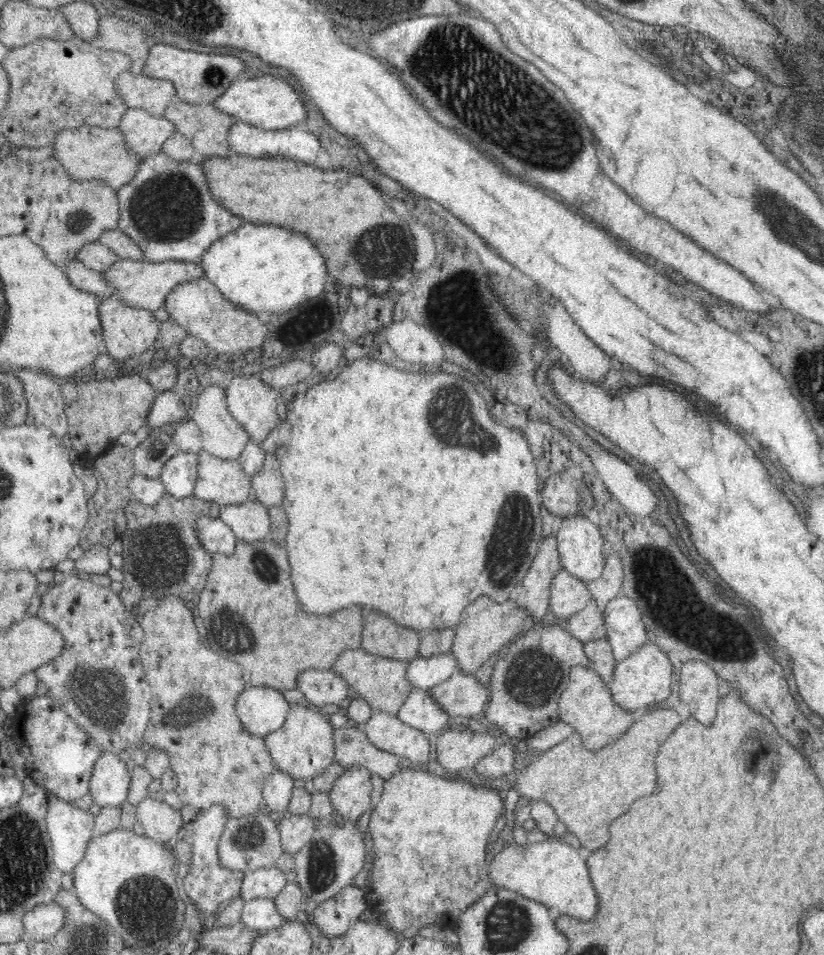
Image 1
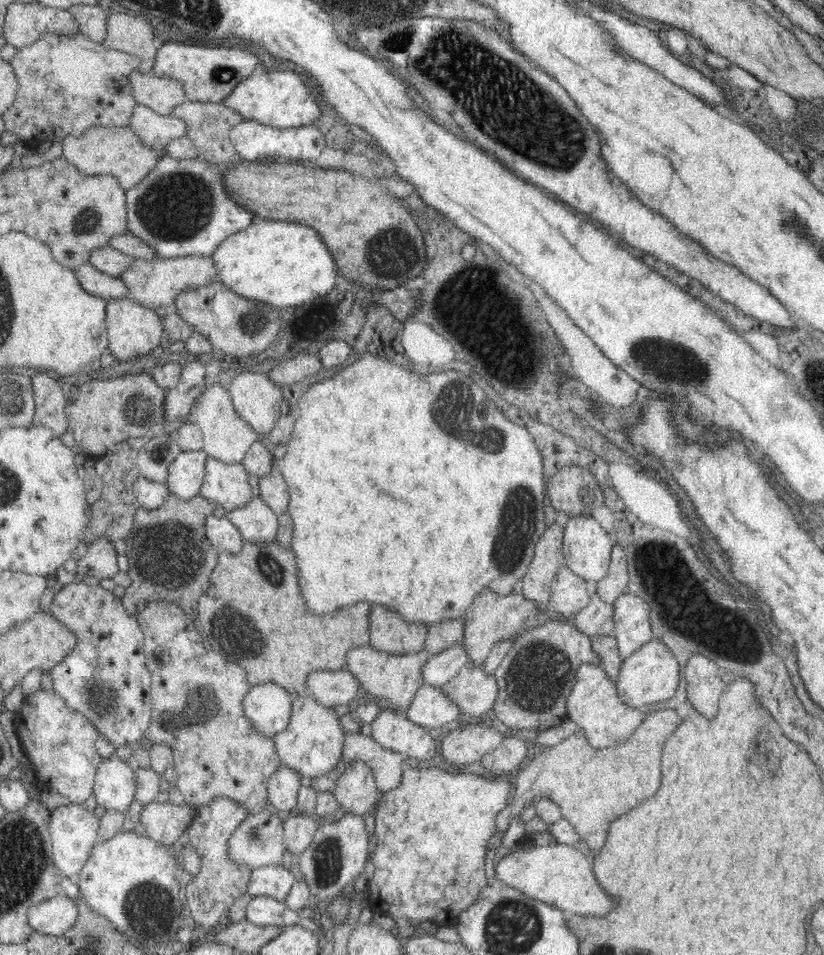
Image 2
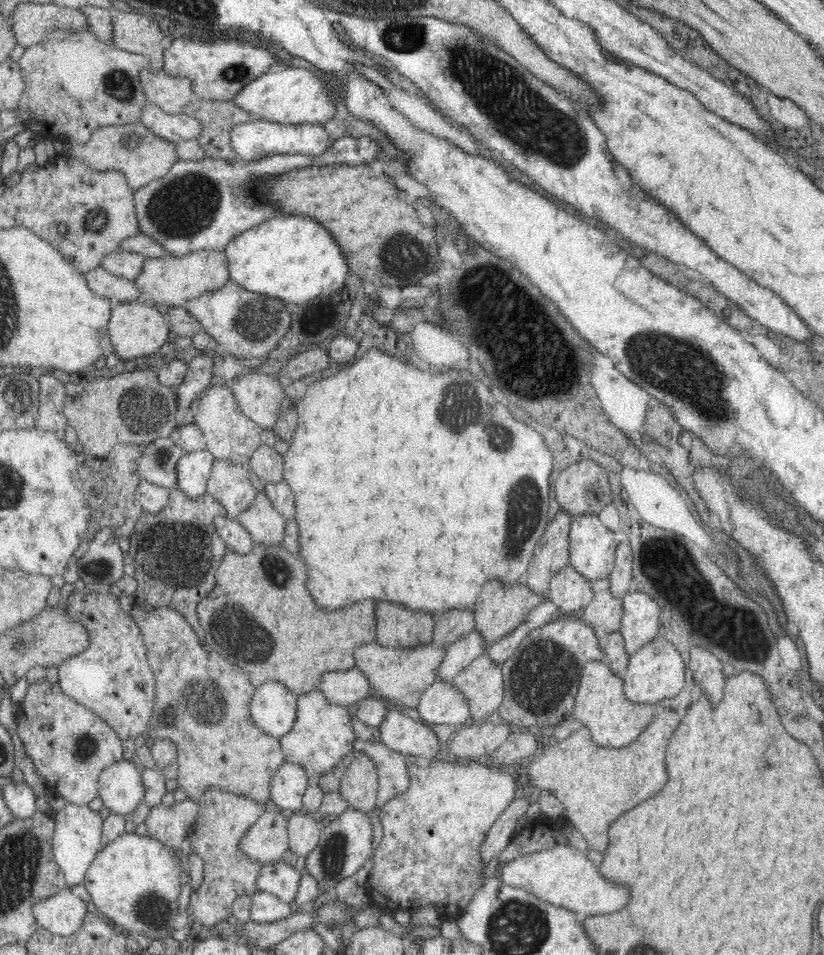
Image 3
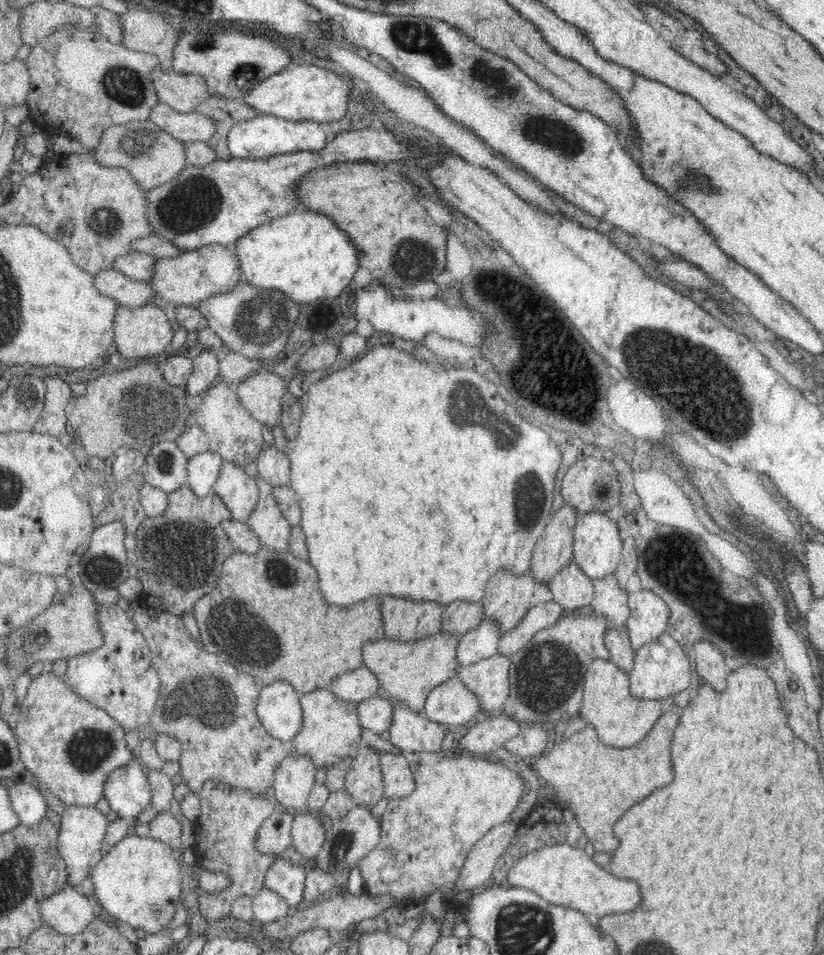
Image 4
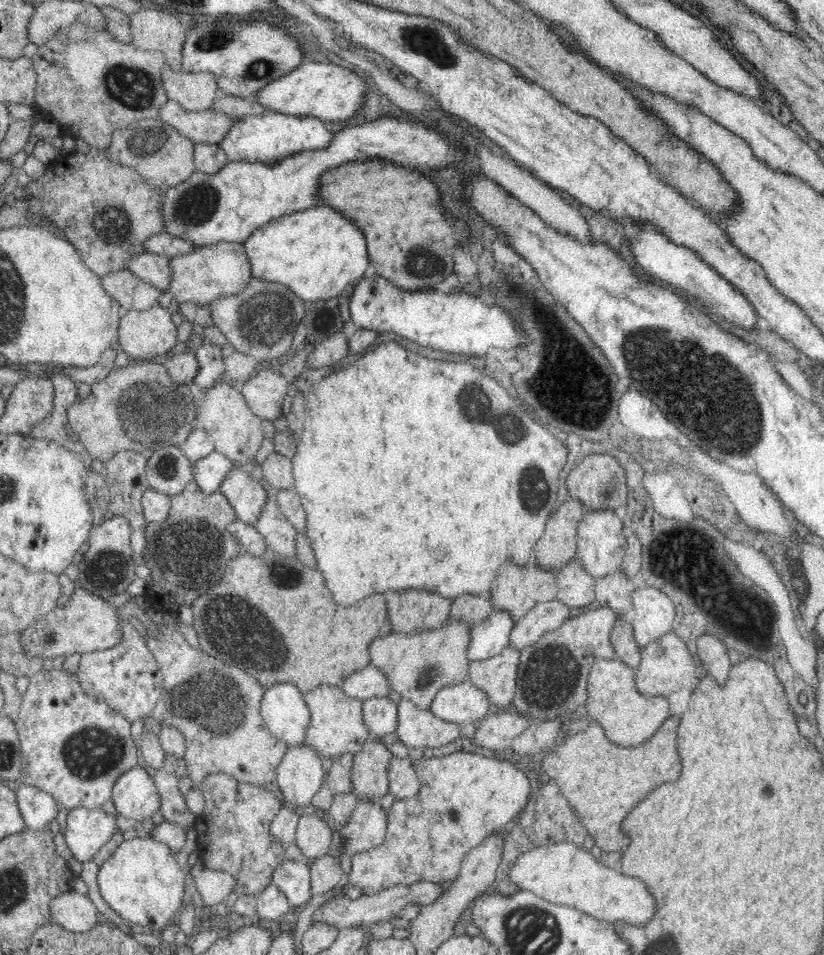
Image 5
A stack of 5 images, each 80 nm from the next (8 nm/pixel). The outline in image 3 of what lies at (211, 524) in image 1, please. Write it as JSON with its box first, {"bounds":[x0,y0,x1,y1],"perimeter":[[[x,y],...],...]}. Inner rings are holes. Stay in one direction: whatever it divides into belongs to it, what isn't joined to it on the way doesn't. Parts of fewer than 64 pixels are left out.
{"bounds":[212,516,255,555],"perimeter":[[[228,516],[218,517],[212,520],[214,531],[218,537],[223,540],[226,549],[233,550],[240,554],[246,555],[255,544],[252,535],[246,531],[242,523]]]}

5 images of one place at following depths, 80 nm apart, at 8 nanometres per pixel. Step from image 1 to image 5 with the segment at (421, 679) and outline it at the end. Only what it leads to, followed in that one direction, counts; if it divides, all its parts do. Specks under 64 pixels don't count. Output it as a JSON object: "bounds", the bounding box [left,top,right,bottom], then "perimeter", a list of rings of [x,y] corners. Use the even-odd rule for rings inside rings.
{"bounds":[468,610,514,661],"perimeter":[[[493,610],[470,630],[468,659],[479,661],[496,656],[510,642],[514,619],[508,611]]]}

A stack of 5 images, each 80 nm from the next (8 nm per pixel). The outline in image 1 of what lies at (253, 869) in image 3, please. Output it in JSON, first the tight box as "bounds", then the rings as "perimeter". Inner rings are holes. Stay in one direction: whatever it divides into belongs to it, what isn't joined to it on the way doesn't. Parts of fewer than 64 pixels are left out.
{"bounds":[181,805,244,916],"perimeter":[[[212,805],[210,808],[199,811],[189,827],[184,829],[184,839],[193,852],[193,861],[188,874],[183,878],[181,887],[187,902],[192,902],[192,907],[199,908],[203,916],[215,916],[218,906],[222,902],[229,903],[234,897],[240,895],[240,884],[244,873],[226,869],[220,865],[218,859],[218,840],[221,839],[227,826],[227,815],[222,805]]]}

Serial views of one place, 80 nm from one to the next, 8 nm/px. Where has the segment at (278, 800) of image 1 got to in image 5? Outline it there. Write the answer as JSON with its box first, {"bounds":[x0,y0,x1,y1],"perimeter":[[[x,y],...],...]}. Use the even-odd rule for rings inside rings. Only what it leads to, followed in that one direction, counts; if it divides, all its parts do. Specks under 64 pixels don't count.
{"bounds":[274,745,328,808],"perimeter":[[[302,745],[289,746],[284,760],[277,766],[276,776],[274,777],[274,782],[280,789],[280,798],[284,805],[289,808],[296,805],[309,805],[318,790],[325,784],[327,768],[328,763],[314,748]]]}

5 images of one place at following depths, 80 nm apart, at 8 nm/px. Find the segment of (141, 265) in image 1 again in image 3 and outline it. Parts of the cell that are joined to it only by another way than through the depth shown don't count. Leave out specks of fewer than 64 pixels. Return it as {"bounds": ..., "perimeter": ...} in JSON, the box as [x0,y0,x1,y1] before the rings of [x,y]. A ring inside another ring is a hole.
{"bounds":[134,250,229,307],"perimeter":[[[215,250],[214,258],[204,254],[204,251],[191,252],[175,257],[168,254],[158,259],[147,259],[143,265],[143,272],[134,280],[142,294],[142,301],[151,304],[167,304],[170,307],[185,305],[186,300],[198,298],[200,294],[208,290],[220,288],[228,282],[229,269],[227,268],[227,256],[224,251]]]}

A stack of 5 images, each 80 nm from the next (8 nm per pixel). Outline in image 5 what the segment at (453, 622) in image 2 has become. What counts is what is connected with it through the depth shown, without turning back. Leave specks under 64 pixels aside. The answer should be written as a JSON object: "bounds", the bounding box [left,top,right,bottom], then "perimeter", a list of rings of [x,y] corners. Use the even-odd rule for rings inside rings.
{"bounds":[448,594,492,627],"perimeter":[[[463,594],[453,599],[448,621],[462,619],[468,623],[468,627],[480,624],[491,612],[492,601],[490,596],[481,597],[472,594]]]}

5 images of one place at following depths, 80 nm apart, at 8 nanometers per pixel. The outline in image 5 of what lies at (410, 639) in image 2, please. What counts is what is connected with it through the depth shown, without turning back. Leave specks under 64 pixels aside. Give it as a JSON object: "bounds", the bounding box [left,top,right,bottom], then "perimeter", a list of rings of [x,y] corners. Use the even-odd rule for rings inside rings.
{"bounds":[387,589,453,633],"perimeter":[[[404,589],[388,598],[387,614],[392,631],[398,633],[415,633],[422,629],[437,629],[448,622],[448,614],[453,599],[448,599],[436,592],[422,589]]]}

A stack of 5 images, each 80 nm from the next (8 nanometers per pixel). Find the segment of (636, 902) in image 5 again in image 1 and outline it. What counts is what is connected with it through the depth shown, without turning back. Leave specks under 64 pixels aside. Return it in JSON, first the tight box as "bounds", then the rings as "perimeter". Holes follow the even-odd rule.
{"bounds":[487,838,598,920],"perimeter":[[[558,838],[526,844],[506,844],[500,852],[488,857],[487,870],[491,884],[510,889],[543,904],[554,915],[568,915],[588,920],[598,912],[598,895],[592,886],[586,854]]]}

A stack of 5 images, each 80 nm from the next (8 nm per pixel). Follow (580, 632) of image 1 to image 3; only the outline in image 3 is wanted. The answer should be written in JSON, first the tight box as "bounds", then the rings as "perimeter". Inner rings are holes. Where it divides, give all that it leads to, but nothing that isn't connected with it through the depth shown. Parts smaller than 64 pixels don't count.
{"bounds":[581,578,622,632],"perimeter":[[[608,578],[591,581],[592,602],[585,608],[581,618],[594,629],[594,632],[616,632],[622,622],[622,600],[610,591]]]}

